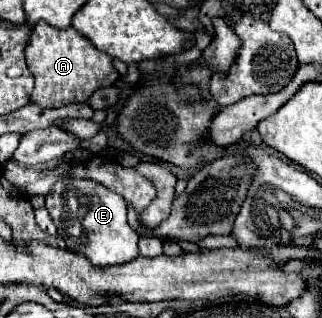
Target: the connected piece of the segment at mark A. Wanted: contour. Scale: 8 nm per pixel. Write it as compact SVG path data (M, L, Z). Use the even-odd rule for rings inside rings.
M37 22L25 48L27 66L35 76L35 90L31 102L45 108L59 108L67 104L87 102L91 94L103 86L113 86L119 80L119 72L113 66L113 58L93 48L93 44L79 34L73 26L55 28L47 22Z

